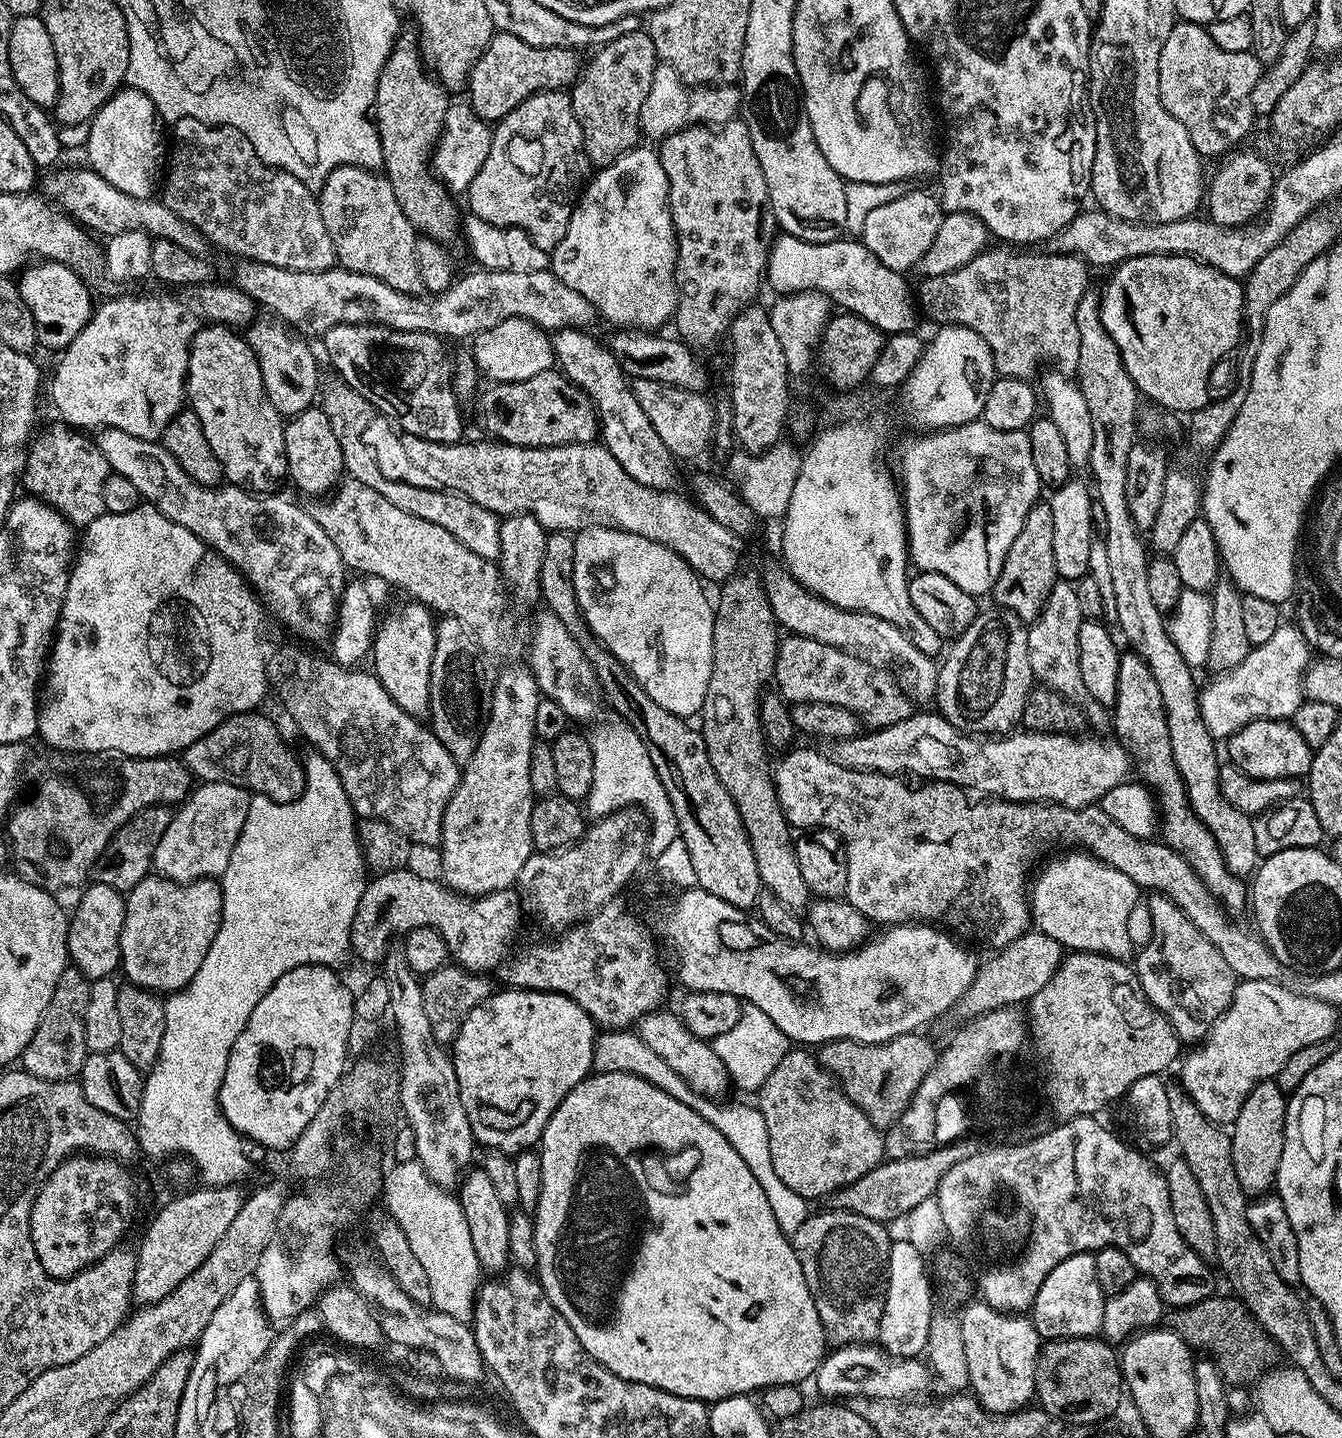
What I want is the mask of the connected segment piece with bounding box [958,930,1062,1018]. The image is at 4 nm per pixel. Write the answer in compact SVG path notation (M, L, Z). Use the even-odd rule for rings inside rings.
M1029 930L1014 942L999 949L988 961L981 963L976 969L974 982L970 982L968 993L960 999L958 1010L964 1018L980 1016L991 1008L1020 1006L1031 1000L1046 982L1058 970L1062 959L1062 945L1039 930Z

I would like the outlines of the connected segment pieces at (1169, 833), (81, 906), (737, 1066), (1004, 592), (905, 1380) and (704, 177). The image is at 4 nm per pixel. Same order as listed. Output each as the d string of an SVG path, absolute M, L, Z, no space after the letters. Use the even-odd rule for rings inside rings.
M1121 651L1118 666L1118 694L1114 711L1110 716L1110 724L1116 733L1115 739L1128 749L1131 759L1140 767L1139 779L1150 789L1155 807L1158 809L1158 827L1164 831L1163 843L1169 844L1176 852L1181 852L1190 862L1192 869L1206 882L1209 890L1217 900L1232 914L1245 911L1250 900L1250 892L1245 881L1228 869L1223 854L1220 853L1214 834L1196 816L1190 806L1188 795L1184 789L1182 778L1178 774L1178 766L1174 762L1174 754L1170 750L1170 734L1168 719L1164 713L1162 690L1158 690L1158 682L1154 682L1154 674L1150 674L1150 666L1137 652Z
M89 883L83 889L76 909L71 909L68 921L68 959L89 980L112 976L121 967L120 939L124 925L125 893L105 884Z
M745 1003L741 1007L738 1022L726 1034L716 1036L712 1047L726 1066L731 1083L754 1094L760 1090L778 1062L790 1051L790 1041L762 1010Z
M1038 502L1026 514L1026 522L1022 522L1022 530L1018 530L1018 538L1014 538L1014 546L1006 554L1006 562L1002 562L1002 570L998 574L996 584L990 593L991 599L1007 612L1013 612L1019 620L1031 622L1044 609L1046 598L1057 579L1054 566L1054 514L1050 514L1047 502Z
M846 1344L836 1346L825 1355L816 1369L814 1383L824 1398L851 1398L870 1396L907 1400L919 1397L928 1388L930 1368L923 1359L911 1356L892 1356L872 1344Z
M732 118L727 121L728 124L725 126L721 132L715 132L715 127L712 126L689 126L687 128L683 128L682 130L678 130L674 134L670 134L664 140L659 141L658 144L658 155L660 161L662 162L662 170L666 170L666 178L668 179L668 209L670 210L670 214L672 215L672 225L676 228L676 311L674 313L674 325L676 324L676 332L675 335L679 337L679 339L683 340L685 344L688 345L689 348L693 350L701 350L700 348L712 348L716 343L720 340L720 335L722 337L729 331L729 328L732 324L732 320L736 315L739 314L743 308L747 307L749 304L753 303L757 299L756 291L759 290L760 284L762 288L762 281L766 276L766 269L768 267L768 249L772 246L772 241L774 239L773 233L768 232L760 232L760 223L764 220L764 212L766 216L766 209L769 207L768 203L768 187L766 186L766 178L762 174L762 166L758 166L758 154L754 154L754 146L750 142L750 130L744 124L743 119L740 118Z

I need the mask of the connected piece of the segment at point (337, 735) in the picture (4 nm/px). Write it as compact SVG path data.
M280 648L276 652L276 657L271 657L270 660L270 680L273 685L280 684L280 696L282 699L284 699L284 704L286 707L288 707L288 712L290 715L292 715L292 720L294 723L296 723L296 728L298 731L301 732L302 735L305 736L306 739L309 740L310 743L312 743L311 747L315 749L315 751L320 752L323 754L324 757L327 758L327 760L334 766L334 770L336 773L340 775L340 781L342 782L342 786L346 790L346 794L350 798L350 802L352 803L352 811L356 813L357 817L360 818L367 818L370 820L381 820L382 822L394 826L394 830L398 830L401 834L404 835L404 837L407 840L411 840L413 845L420 846L420 844L432 844L432 846L439 845L440 843L440 835L442 834L442 818L444 817L444 811L446 810L446 806L450 802L450 798L454 794L454 790L458 786L458 782L460 781L460 774L462 771L461 765L453 758L453 756L450 754L450 750L446 750L446 746L442 746L442 742L438 742L438 738L434 733L432 732L431 727L425 726L424 728L419 719L415 716L411 716L410 714L406 714L406 710L402 710L402 706L398 706L398 702L394 702L390 698L390 694L386 694L386 690L382 686L382 682L379 678L375 676L371 671L368 672L356 672L360 670L353 670L351 667L348 666L331 666L332 668L328 666L324 666L315 672L314 669L312 669L312 664L310 661L308 661L307 656L298 648Z

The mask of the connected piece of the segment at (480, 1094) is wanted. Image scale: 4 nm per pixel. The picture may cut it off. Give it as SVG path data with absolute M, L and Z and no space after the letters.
M493 991L487 1000L484 1000L478 1006L474 1006L474 1010L470 1010L470 1014L466 1014L466 1018L460 1023L458 1034L450 1045L450 1057L457 1074L458 1090L461 1094L462 1105L465 1106L466 1118L469 1119L470 1130L473 1131L475 1143L481 1149L484 1147L484 1150L505 1154L515 1154L531 1149L539 1141L540 1136L544 1133L546 1122L552 1117L554 1110L562 1102L562 1098L566 1098L566 1094L570 1094L570 1090L574 1090L574 1086L581 1084L593 1071L592 1055L598 1039L597 1025L592 1023L592 1019L586 1014L586 1010L582 1010L582 1006L578 1006L570 998L566 998L557 992L511 991Z

